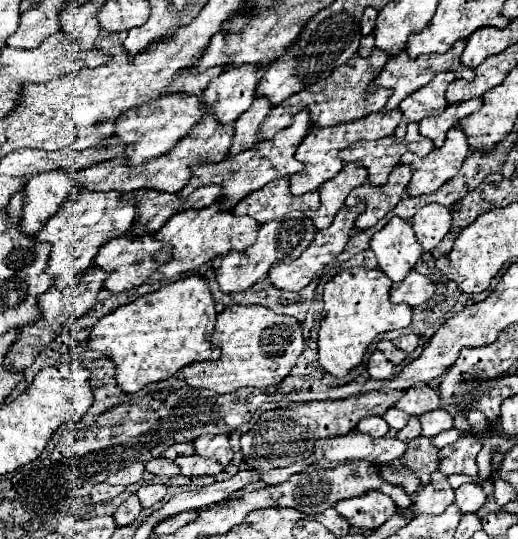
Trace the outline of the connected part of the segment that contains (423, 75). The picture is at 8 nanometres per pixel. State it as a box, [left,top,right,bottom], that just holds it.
[372,39,476,109]

